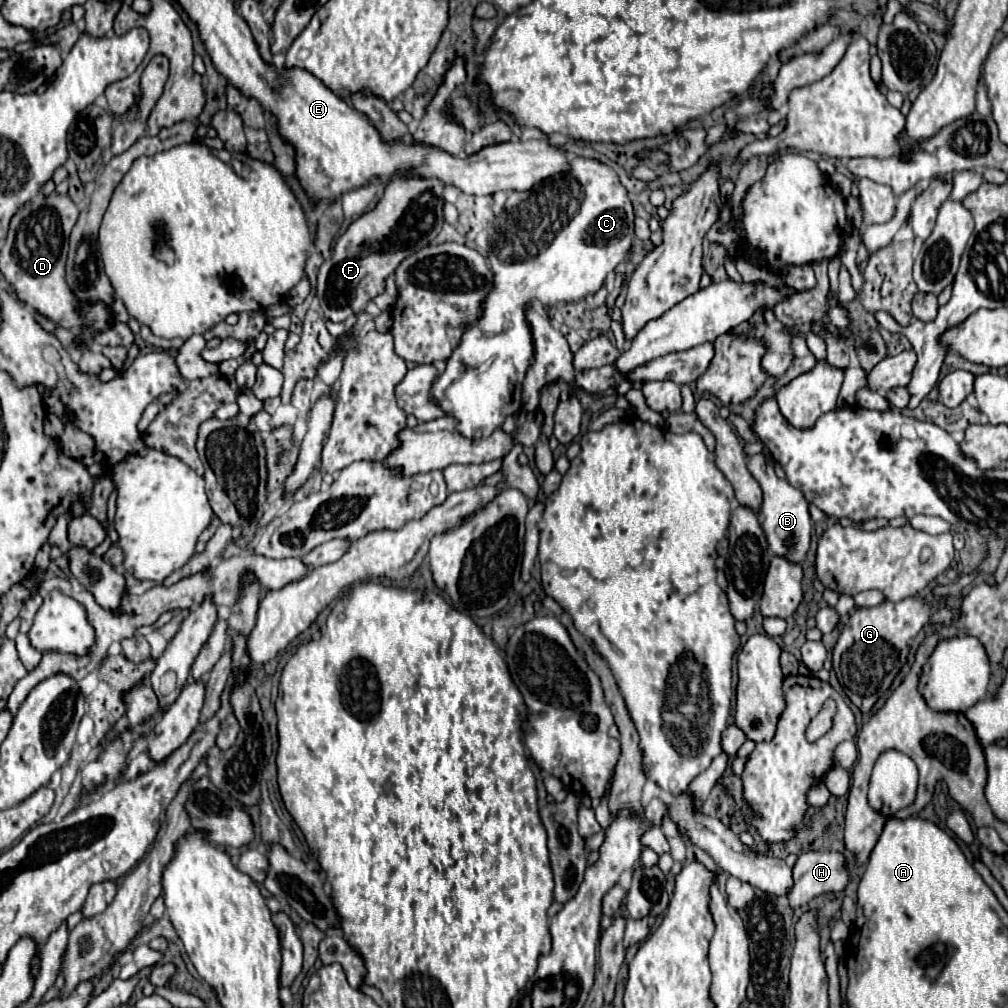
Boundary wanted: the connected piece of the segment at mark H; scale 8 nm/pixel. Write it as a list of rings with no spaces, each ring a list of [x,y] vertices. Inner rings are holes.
[[[839,851],[801,853],[793,867],[795,885],[789,891],[791,907],[801,907],[823,893],[845,891],[849,883],[847,859]]]

